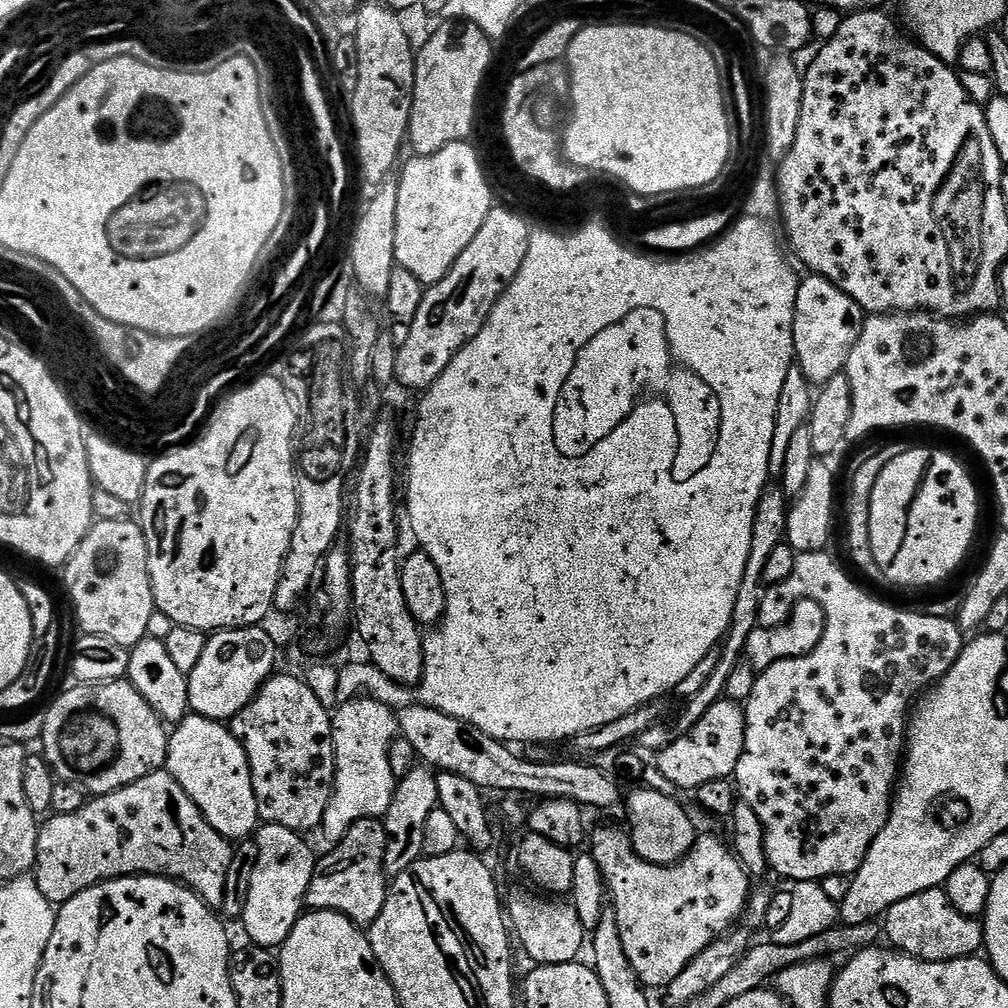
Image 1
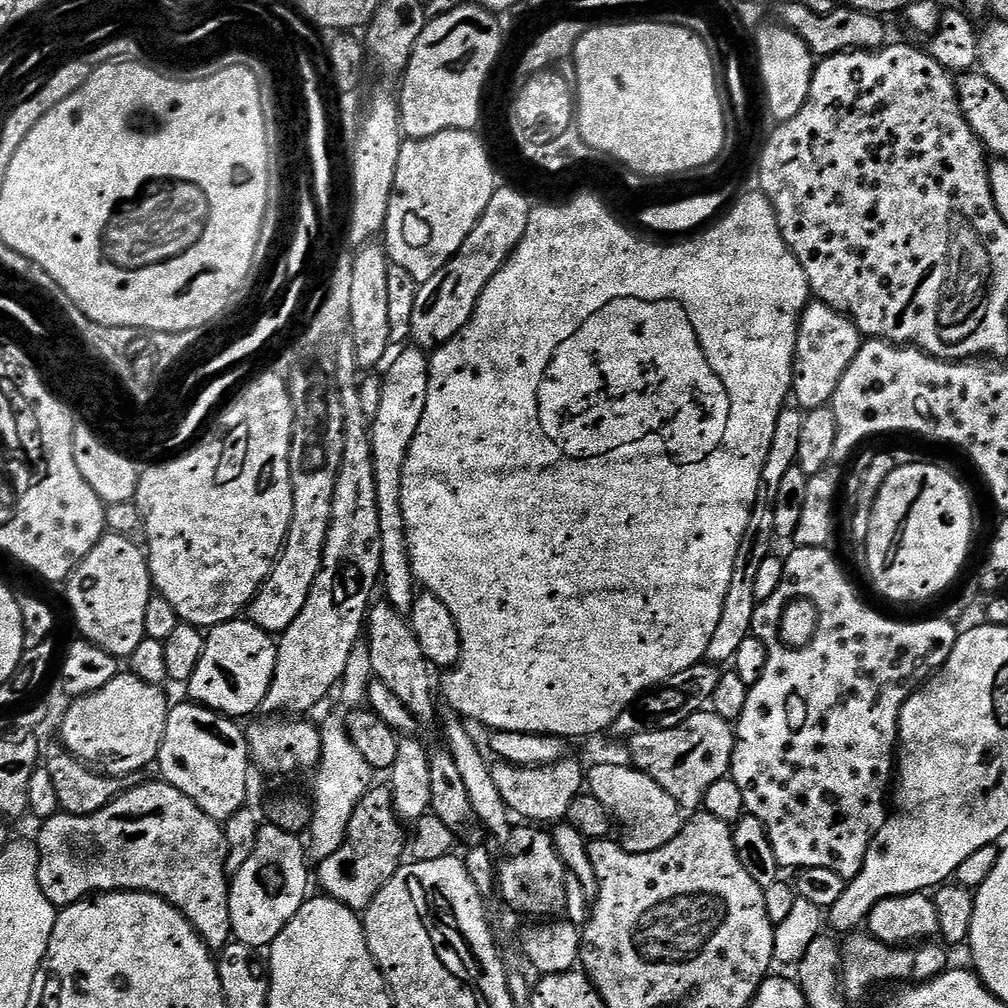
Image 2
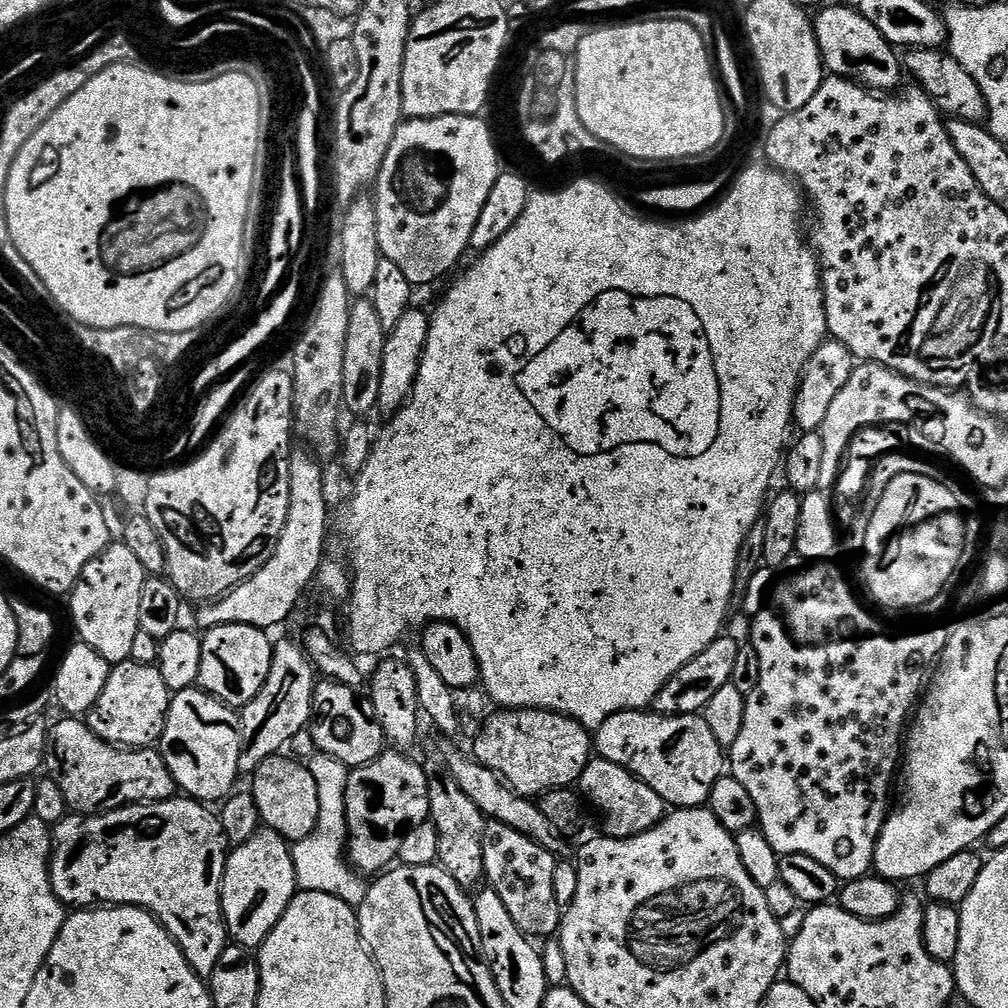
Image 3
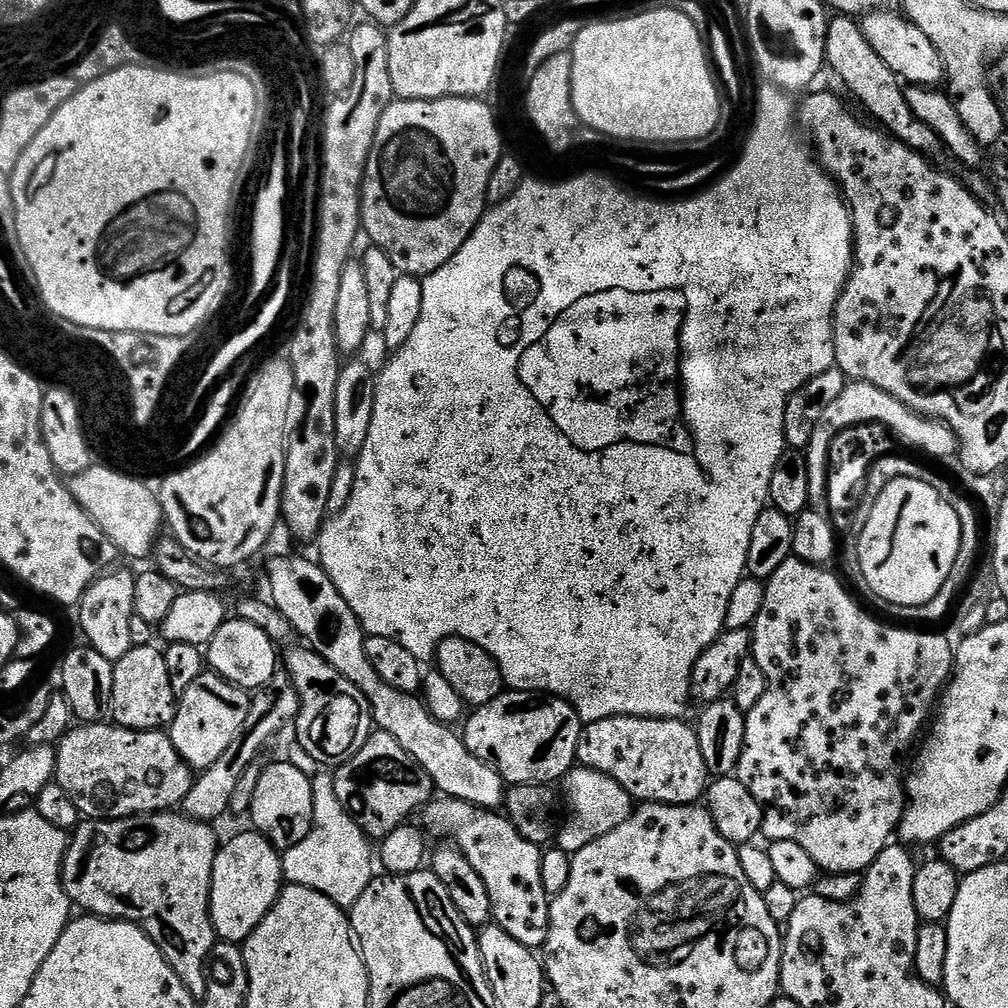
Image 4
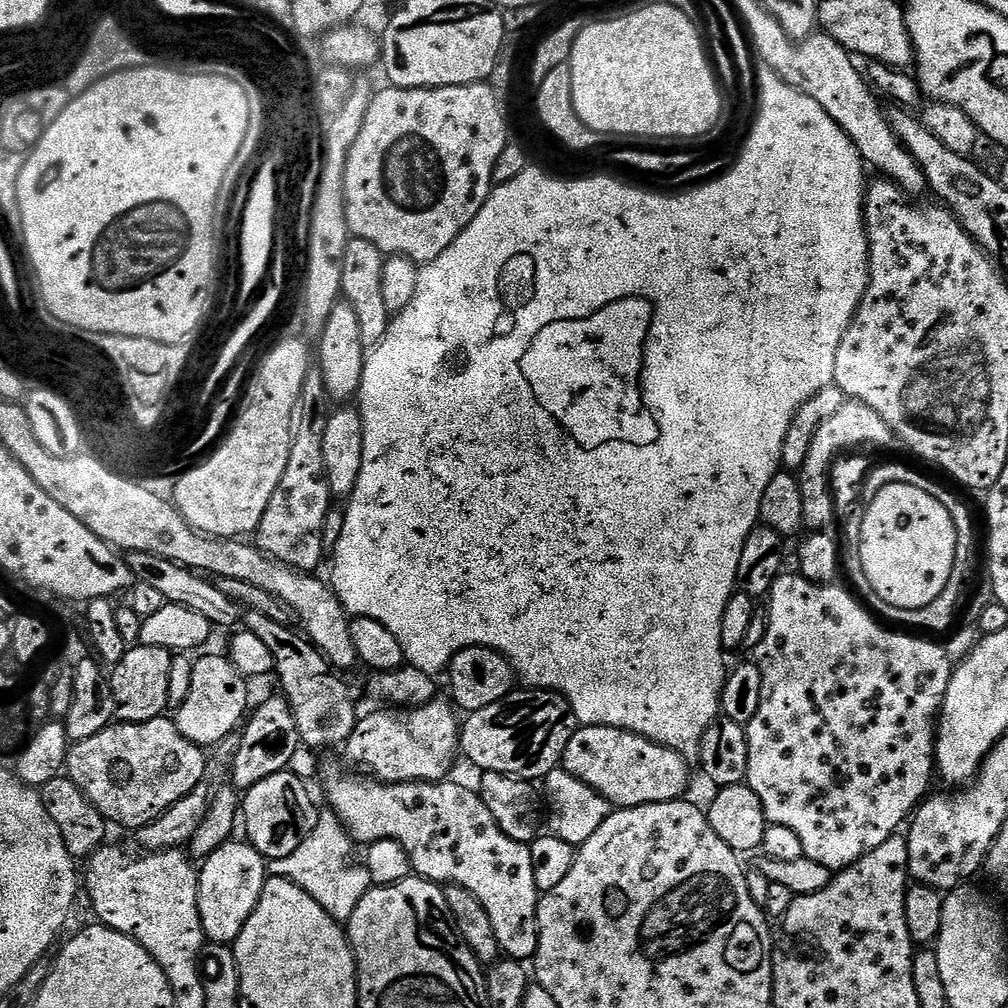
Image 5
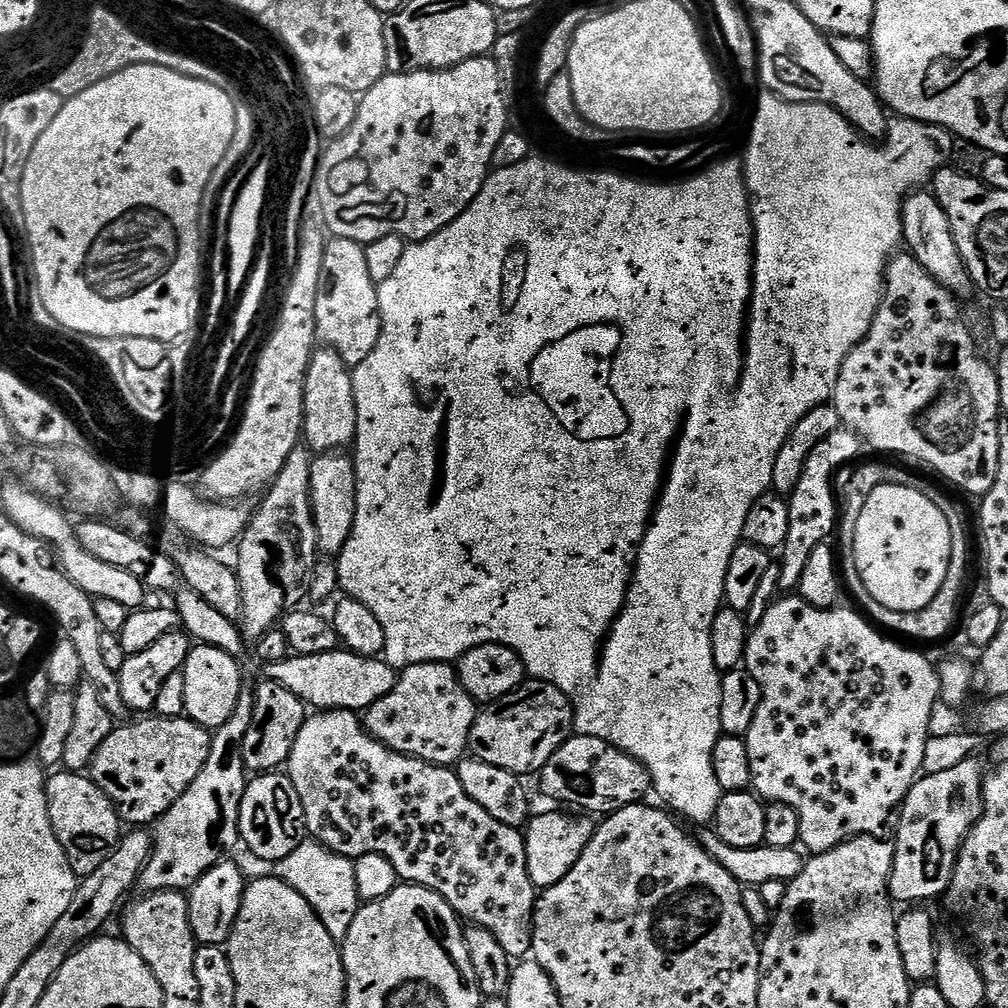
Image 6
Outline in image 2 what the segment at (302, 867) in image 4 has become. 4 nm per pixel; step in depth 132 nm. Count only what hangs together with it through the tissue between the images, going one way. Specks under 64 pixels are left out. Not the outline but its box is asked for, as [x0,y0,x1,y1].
[310,719,374,862]

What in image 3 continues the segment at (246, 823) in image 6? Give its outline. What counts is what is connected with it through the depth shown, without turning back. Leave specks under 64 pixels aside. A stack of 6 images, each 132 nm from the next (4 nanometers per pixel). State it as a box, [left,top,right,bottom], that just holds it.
[251,754,318,844]

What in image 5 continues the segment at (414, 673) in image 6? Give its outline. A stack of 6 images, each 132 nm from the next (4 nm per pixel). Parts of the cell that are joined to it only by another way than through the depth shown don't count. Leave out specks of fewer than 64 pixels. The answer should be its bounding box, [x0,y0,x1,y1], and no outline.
[346,698,461,784]

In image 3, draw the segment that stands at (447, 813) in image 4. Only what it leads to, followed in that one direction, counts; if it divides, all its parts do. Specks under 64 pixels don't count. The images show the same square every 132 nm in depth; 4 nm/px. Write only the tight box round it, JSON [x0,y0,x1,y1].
[484,824,562,937]

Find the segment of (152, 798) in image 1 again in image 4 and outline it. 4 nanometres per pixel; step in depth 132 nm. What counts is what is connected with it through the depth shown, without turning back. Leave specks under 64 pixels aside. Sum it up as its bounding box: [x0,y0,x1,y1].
[64,810,221,1002]

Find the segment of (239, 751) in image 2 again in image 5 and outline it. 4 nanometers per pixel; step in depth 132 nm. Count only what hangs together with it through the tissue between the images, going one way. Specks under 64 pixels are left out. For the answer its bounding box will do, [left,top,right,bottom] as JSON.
[175,655,249,746]

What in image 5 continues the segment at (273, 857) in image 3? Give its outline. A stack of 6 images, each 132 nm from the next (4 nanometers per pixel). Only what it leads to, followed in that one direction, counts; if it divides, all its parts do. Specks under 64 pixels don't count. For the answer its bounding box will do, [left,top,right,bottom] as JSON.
[198,838,270,945]

